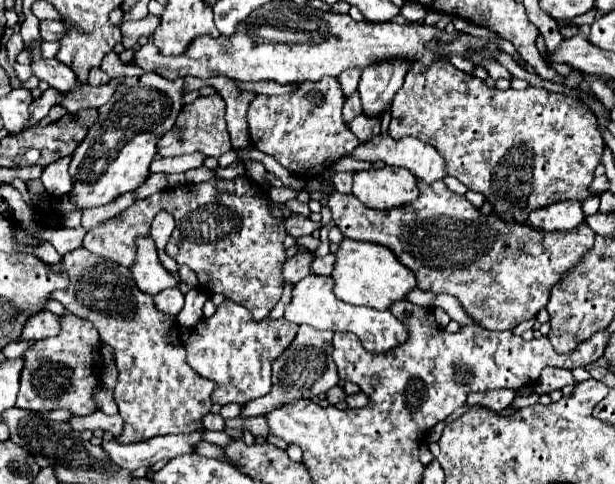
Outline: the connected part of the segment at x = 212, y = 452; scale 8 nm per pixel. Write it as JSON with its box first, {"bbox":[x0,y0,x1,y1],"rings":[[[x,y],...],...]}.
{"bbox":[194,442,224,458],"rings":[[[198,442],[194,452],[200,454],[200,456],[208,456],[208,458],[222,458],[224,456],[222,448],[216,446],[216,444],[210,444],[210,442]]]}

